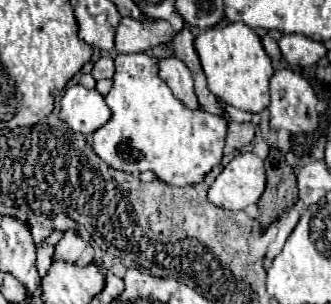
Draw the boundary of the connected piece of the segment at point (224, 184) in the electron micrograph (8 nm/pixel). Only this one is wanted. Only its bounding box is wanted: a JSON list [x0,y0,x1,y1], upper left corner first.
[207,153,265,209]

